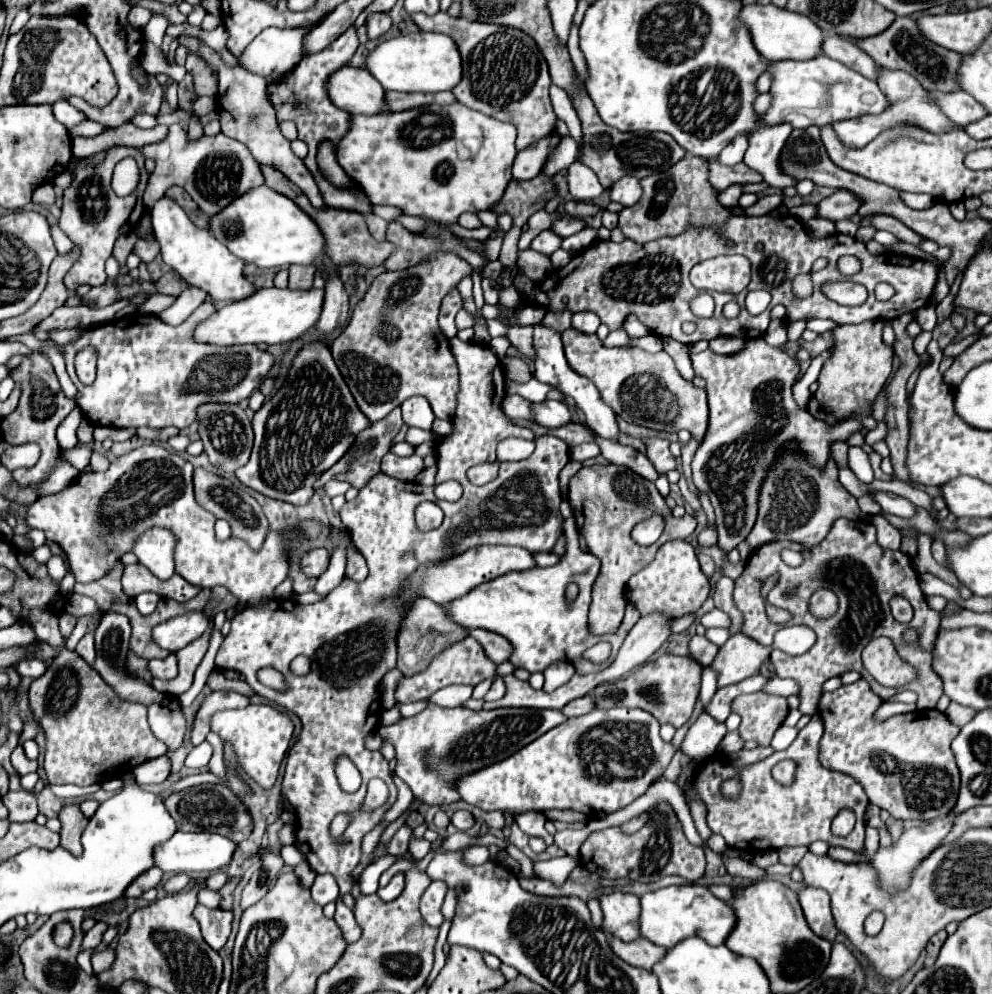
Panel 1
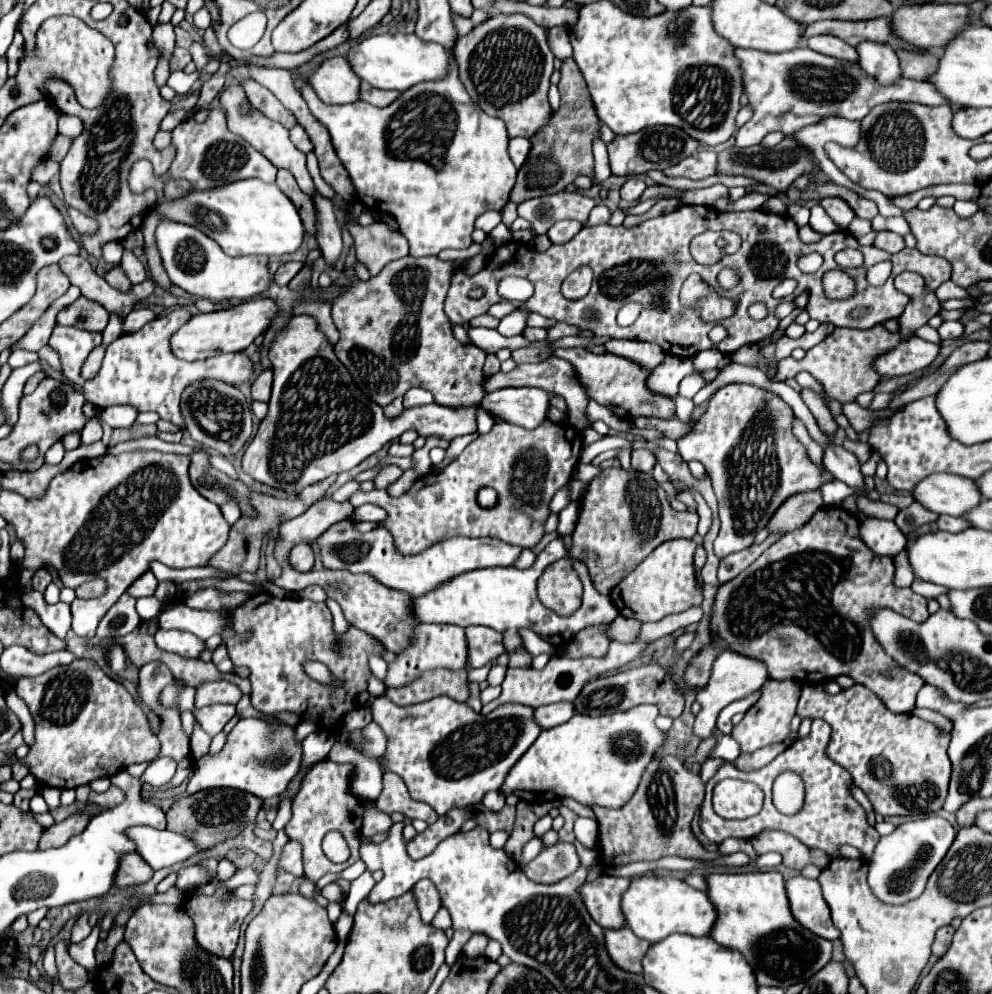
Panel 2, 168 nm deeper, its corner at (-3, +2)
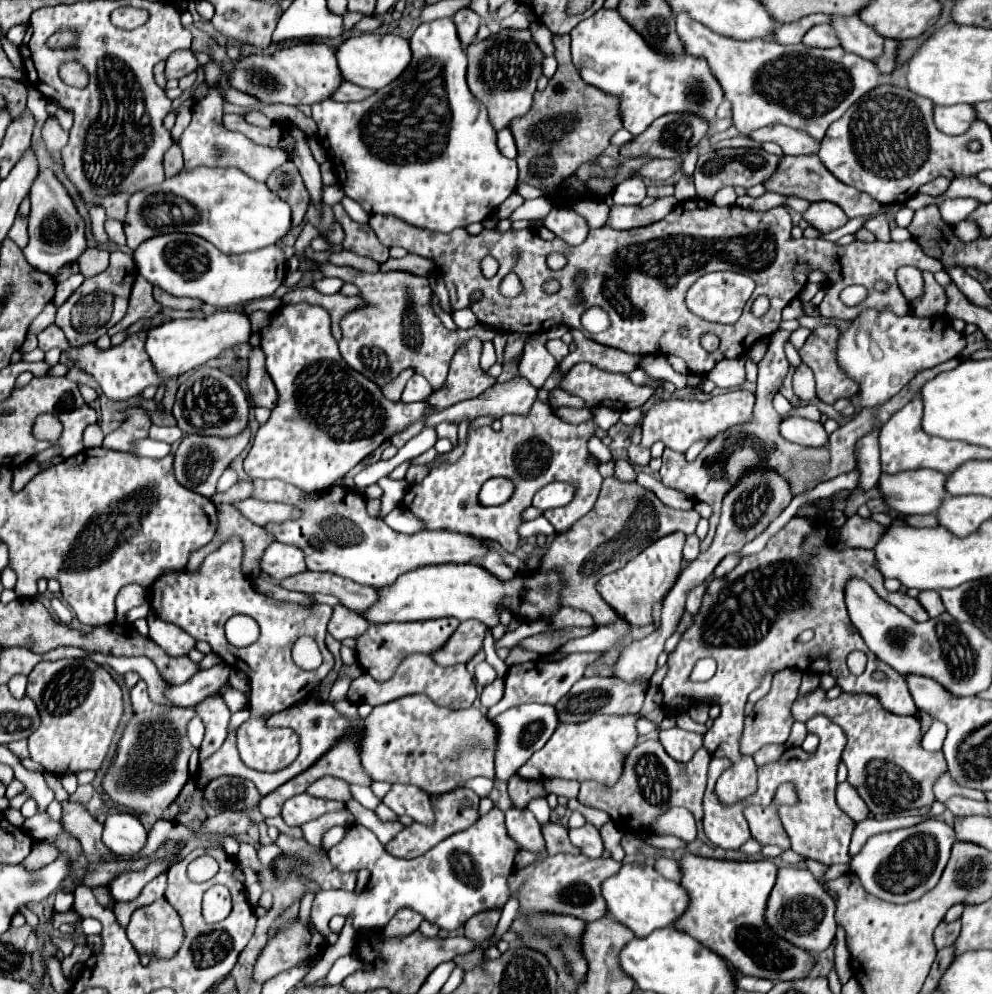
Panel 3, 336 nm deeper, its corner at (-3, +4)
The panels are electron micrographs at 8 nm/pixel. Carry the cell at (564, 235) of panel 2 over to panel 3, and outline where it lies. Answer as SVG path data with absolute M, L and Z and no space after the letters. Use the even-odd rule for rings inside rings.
M553 207L543 219L543 225L569 245L581 245L589 231L585 219L567 207Z

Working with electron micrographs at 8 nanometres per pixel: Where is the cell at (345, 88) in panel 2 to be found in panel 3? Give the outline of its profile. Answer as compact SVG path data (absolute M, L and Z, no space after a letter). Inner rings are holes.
M301 43L277 51L273 57L253 55L235 65L229 75L231 87L255 95L267 103L285 105L313 105L329 99L343 83L341 71L335 61L335 51L325 43Z

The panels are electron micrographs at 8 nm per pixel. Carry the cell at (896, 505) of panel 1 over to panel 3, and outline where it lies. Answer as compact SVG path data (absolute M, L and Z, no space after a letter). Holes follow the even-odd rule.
M803 417L785 419L781 423L781 435L803 447L825 447L829 443L829 433L825 431L825 427L819 421Z

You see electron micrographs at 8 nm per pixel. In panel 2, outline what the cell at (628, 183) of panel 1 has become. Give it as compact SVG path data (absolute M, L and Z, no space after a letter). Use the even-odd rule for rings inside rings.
M631 177L623 183L623 187L619 189L619 195L623 201L637 201L645 189L647 189L647 185L641 177Z

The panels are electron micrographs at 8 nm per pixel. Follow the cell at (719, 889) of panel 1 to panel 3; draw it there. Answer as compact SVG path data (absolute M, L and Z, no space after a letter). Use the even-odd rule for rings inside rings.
M659 857L657 863L655 863L655 869L657 869L663 877L667 877L667 879L671 879L671 881L675 881L675 883L681 883L683 873L681 873L679 861L675 861L675 859L671 859L671 857Z

